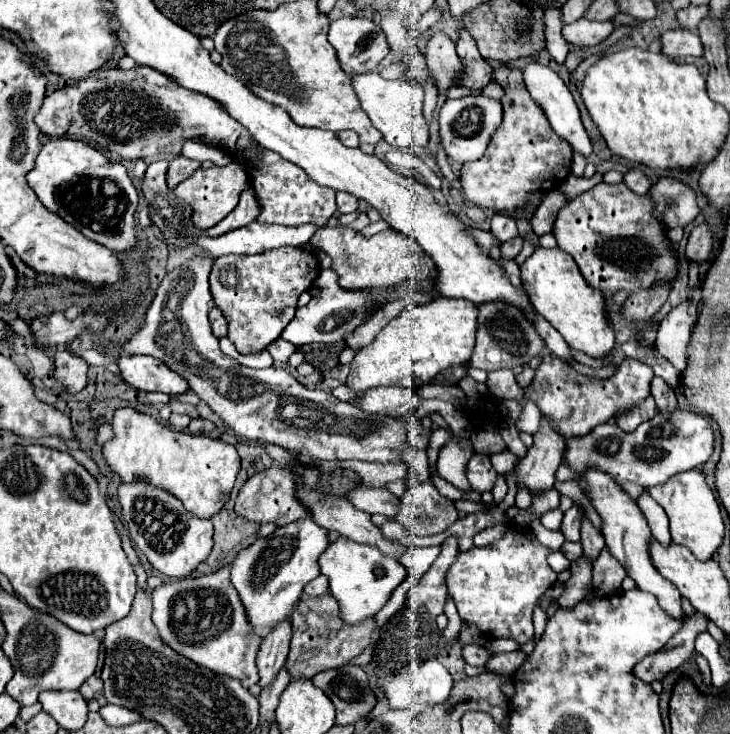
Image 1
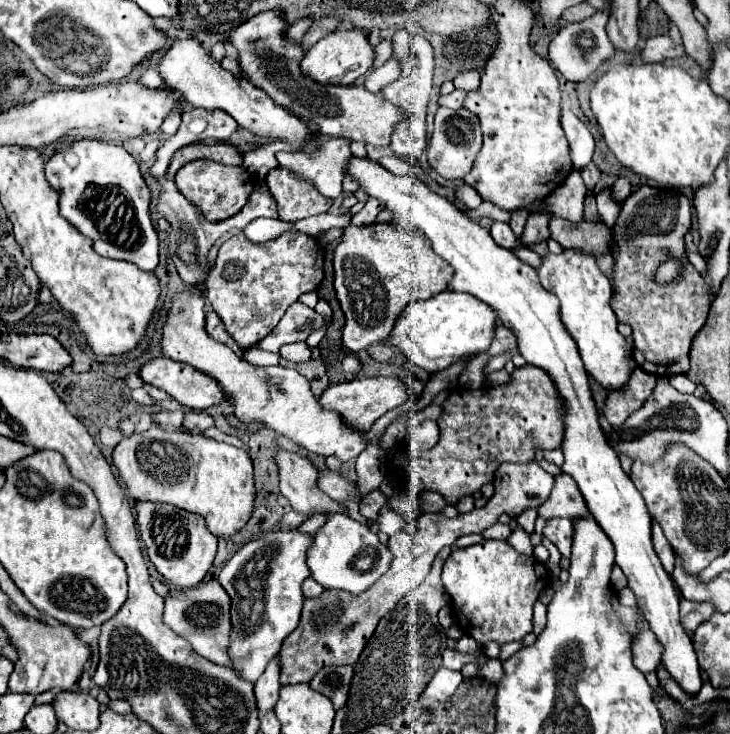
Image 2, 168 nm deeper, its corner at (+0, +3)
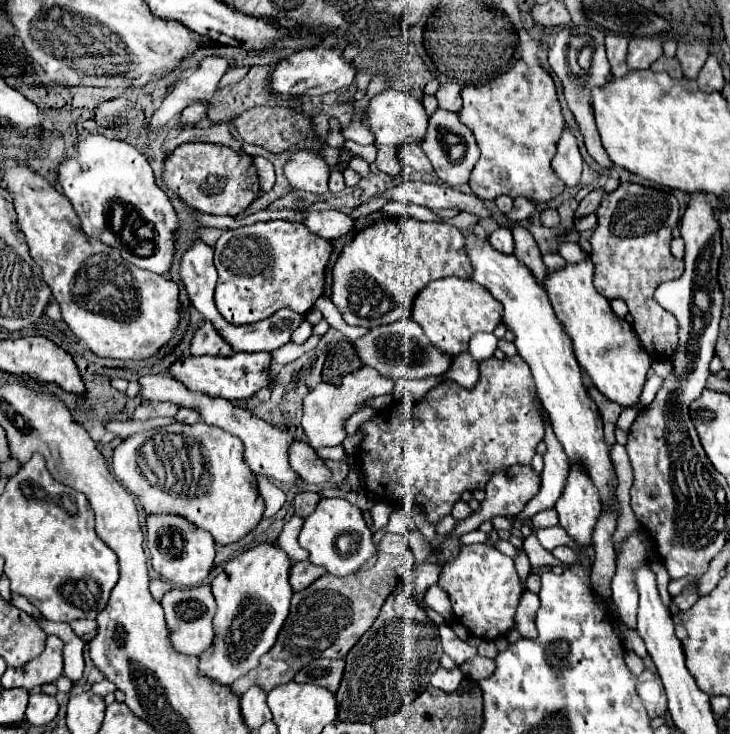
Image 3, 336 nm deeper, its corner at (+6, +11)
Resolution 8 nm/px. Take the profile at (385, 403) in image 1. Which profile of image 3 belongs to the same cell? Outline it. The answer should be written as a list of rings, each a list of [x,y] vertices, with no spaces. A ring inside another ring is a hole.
[[[361,366],[357,372],[351,372],[343,376],[339,384],[331,382],[321,382],[313,392],[309,392],[303,400],[303,430],[309,438],[309,444],[313,448],[323,448],[323,446],[337,446],[345,440],[345,422],[361,410],[367,400],[373,400],[383,394],[391,394],[395,386],[393,378],[387,378],[379,374],[371,366]]]

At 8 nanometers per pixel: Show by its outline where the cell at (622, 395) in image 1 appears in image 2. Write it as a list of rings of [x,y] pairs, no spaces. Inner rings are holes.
[[[521,366],[511,372],[511,382],[497,386],[497,388],[455,388],[449,392],[445,402],[441,404],[441,418],[439,430],[441,438],[431,448],[421,452],[415,458],[415,464],[406,464],[400,472],[401,477],[415,476],[419,478],[427,490],[439,492],[447,504],[457,506],[457,502],[463,496],[471,496],[477,490],[481,490],[483,484],[493,480],[495,468],[503,462],[517,462],[525,464],[531,462],[535,456],[535,450],[555,450],[563,442],[563,418],[561,418],[561,400],[557,396],[557,390],[553,386],[553,380],[541,372],[537,366]]]

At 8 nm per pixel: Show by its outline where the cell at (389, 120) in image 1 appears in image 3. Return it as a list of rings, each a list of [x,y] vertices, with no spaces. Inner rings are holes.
[[[405,142],[399,146],[399,160],[411,168],[415,168],[417,172],[431,172],[431,162],[427,160],[425,152],[421,150],[419,142]]]

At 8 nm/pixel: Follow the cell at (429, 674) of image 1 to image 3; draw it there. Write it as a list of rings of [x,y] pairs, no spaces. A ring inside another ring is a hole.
[[[439,666],[431,676],[431,686],[445,690],[445,692],[453,692],[459,688],[461,680],[463,680],[463,672],[459,666],[455,666],[453,670],[445,670]]]

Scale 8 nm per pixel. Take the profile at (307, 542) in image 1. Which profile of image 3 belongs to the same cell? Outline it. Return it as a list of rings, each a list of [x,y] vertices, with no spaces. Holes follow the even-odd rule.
[[[257,544],[237,558],[229,560],[217,578],[211,582],[217,600],[217,614],[213,620],[215,638],[213,646],[199,658],[199,670],[221,684],[231,684],[259,664],[259,658],[275,644],[277,634],[289,614],[293,588],[289,584],[291,558],[277,544]]]

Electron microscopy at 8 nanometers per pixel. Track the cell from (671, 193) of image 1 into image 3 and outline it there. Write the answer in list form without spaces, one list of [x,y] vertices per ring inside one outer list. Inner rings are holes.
[[[625,182],[603,198],[597,218],[599,224],[591,238],[591,260],[595,264],[593,284],[597,292],[607,300],[625,300],[629,314],[633,316],[633,330],[647,354],[653,360],[673,362],[679,346],[679,322],[655,302],[653,294],[659,284],[679,278],[685,270],[683,260],[671,254],[673,228],[679,222],[677,198],[673,194]]]

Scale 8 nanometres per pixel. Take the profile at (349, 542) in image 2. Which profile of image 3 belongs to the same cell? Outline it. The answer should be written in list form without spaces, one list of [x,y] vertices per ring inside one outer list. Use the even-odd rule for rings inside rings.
[[[321,498],[315,512],[305,518],[299,534],[299,544],[309,552],[311,564],[325,568],[333,576],[355,574],[375,554],[373,534],[367,528],[361,510],[343,498]]]

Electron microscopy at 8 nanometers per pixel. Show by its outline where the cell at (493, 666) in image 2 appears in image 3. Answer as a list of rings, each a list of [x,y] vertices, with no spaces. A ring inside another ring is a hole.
[[[439,626],[439,636],[441,636],[443,650],[445,650],[459,666],[477,656],[477,648],[473,648],[473,646],[469,646],[467,642],[459,640],[457,634],[455,634],[449,626]]]

